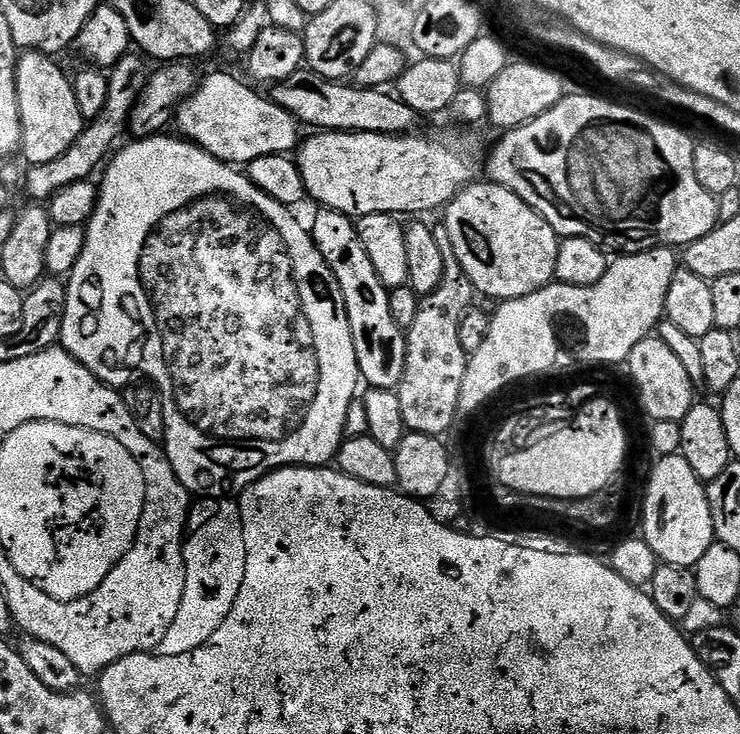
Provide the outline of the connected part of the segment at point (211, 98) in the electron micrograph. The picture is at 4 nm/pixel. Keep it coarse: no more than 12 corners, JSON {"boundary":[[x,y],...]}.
{"boundary":[[203,77],[179,135],[224,164],[295,153],[301,125],[251,83]]}

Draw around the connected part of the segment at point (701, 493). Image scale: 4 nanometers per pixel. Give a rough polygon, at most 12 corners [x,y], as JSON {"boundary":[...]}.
{"boundary":[[679,454],[655,461],[642,538],[695,569],[717,543],[705,481]]}

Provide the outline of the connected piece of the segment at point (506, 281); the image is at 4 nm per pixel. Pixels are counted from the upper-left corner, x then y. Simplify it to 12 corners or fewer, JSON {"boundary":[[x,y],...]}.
{"boundary":[[473,182],[442,226],[477,293],[553,283],[561,237],[518,194]]}

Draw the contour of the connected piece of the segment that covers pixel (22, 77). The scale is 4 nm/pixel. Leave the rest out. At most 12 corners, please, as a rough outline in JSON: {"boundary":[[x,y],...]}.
{"boundary":[[47,52],[16,62],[20,152],[62,158],[84,132],[73,81]]}

